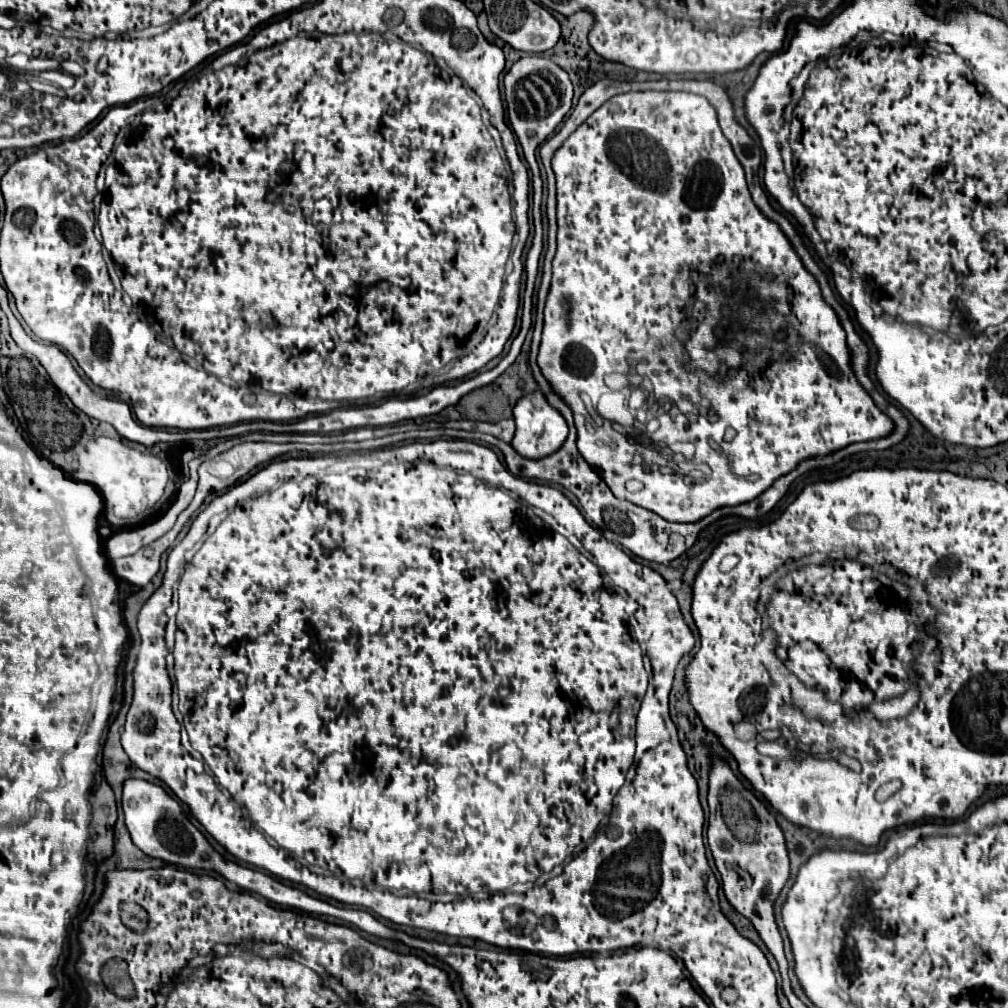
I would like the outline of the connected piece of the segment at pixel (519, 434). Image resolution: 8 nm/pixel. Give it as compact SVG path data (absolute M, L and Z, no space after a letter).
M540 390L518 400L518 404L514 408L514 422L516 422L516 434L510 444L520 456L530 458L530 460L540 460L544 456L554 454L562 446L562 442L566 440L566 434L568 434L566 420L562 418L562 414L558 410L554 410L546 402L546 398L542 396Z

